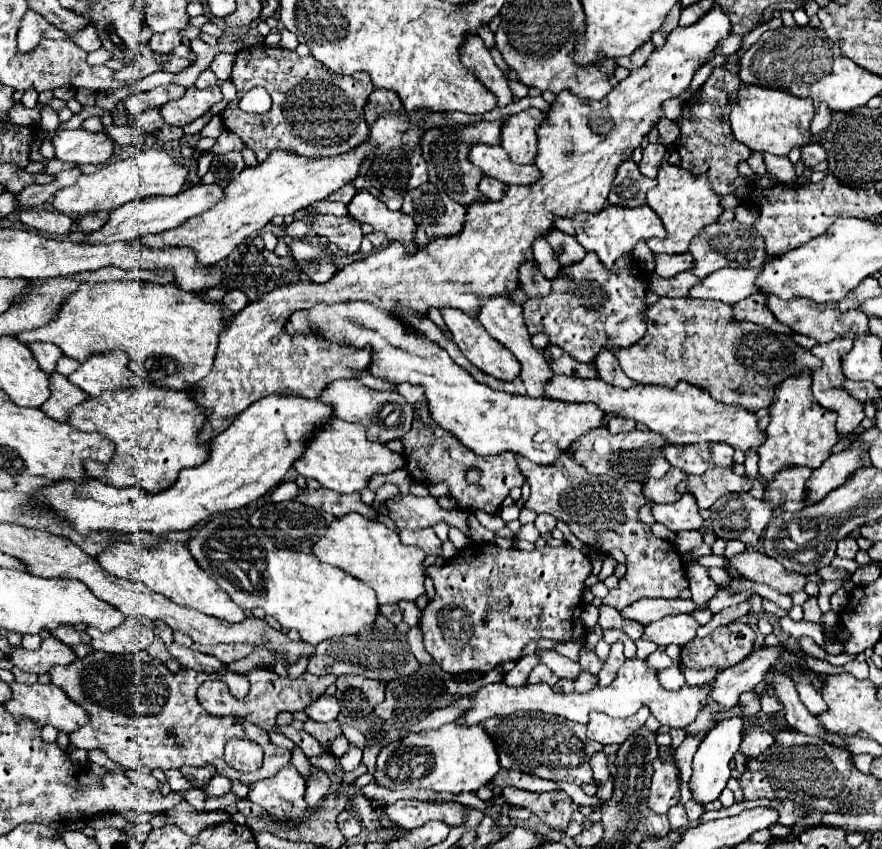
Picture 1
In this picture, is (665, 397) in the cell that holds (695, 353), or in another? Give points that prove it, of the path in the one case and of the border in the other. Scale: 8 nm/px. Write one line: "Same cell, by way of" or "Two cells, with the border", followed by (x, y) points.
Two cells, with the border (636, 383), (675, 387), (681, 380), (684, 380), (693, 386), (706, 390), (706, 393), (709, 393), (719, 402), (742, 406), (745, 410), (752, 412)

